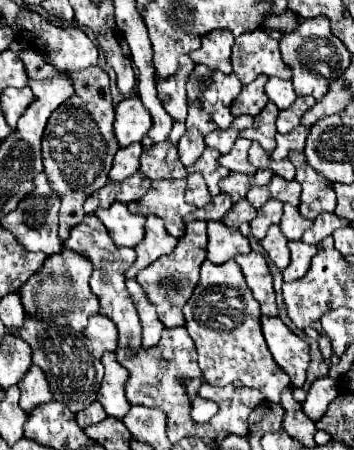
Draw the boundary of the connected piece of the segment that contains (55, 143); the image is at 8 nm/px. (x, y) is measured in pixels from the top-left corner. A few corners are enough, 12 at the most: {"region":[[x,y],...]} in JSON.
{"region":[[39,52],[31,80],[71,80],[45,128],[43,166],[61,198],[59,236],[85,218],[119,144],[109,76],[59,72]]}

